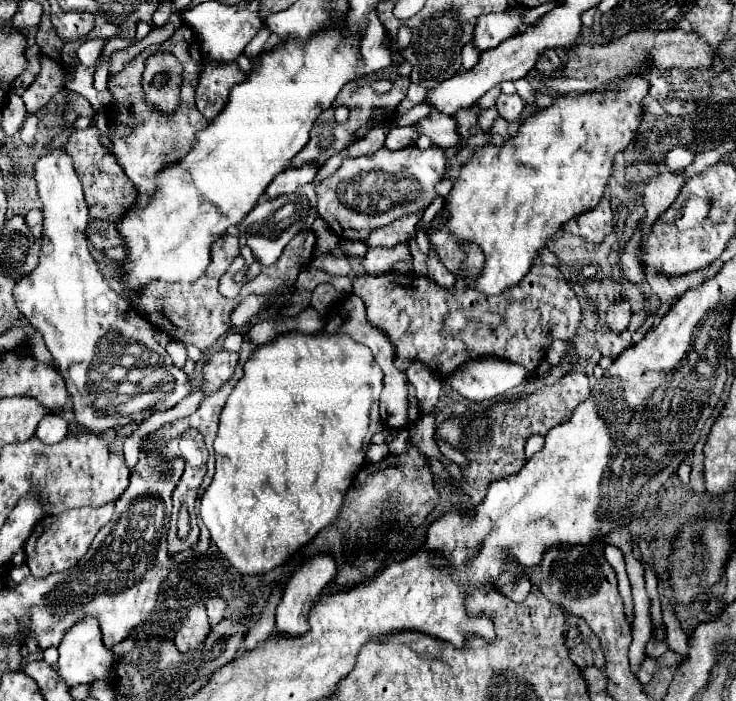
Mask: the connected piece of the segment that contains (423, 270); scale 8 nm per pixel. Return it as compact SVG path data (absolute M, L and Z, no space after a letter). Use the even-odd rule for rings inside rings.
M415 237L409 239L409 247L411 247L411 255L413 257L413 274L417 277L426 277L427 276L427 254L421 252L418 248L418 245L415 245Z

